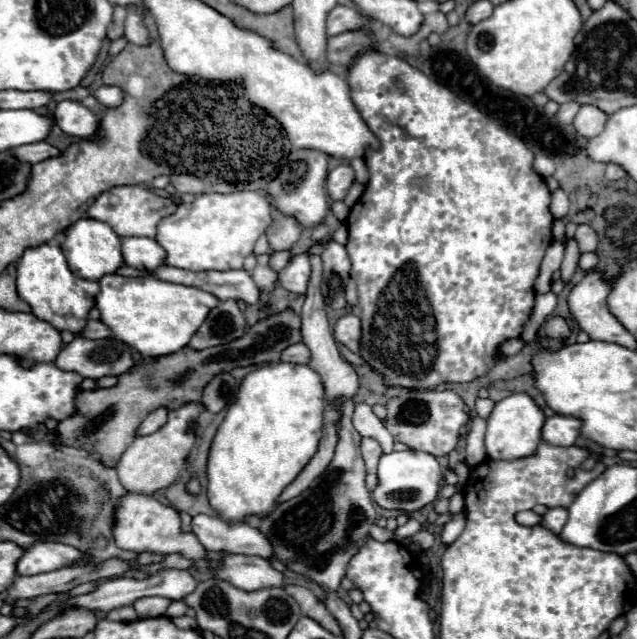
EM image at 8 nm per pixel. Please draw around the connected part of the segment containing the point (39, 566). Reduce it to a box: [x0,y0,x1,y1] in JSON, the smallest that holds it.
[17,541,79,575]

